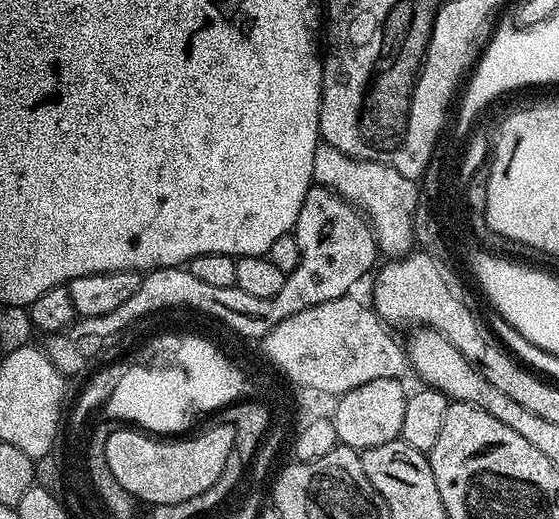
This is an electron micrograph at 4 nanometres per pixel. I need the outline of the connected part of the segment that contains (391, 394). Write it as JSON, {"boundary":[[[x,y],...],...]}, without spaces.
{"boundary":[[[372,379],[372,383],[364,383],[364,387],[356,387],[341,394],[337,398],[338,406],[332,412],[338,444],[361,451],[380,447],[380,443],[399,440],[404,427],[404,407],[408,396],[408,389],[402,384],[399,379]]]}

